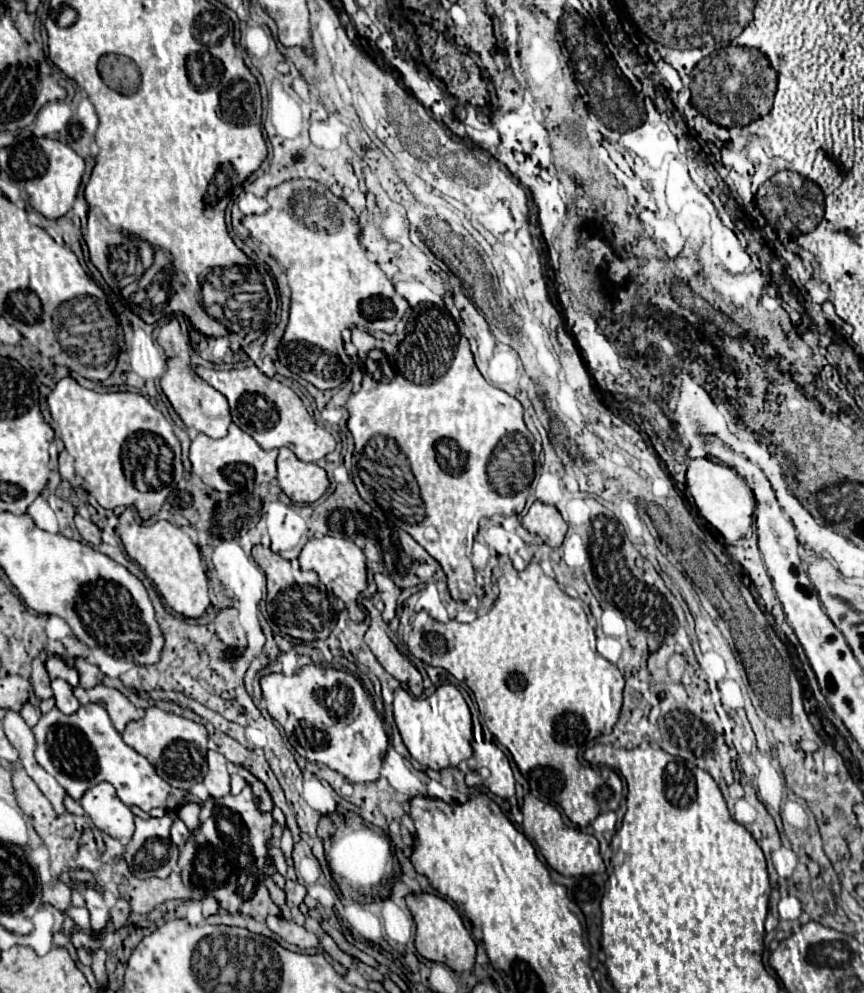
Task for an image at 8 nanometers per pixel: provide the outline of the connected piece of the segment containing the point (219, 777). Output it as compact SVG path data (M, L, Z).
M208 750L206 754L208 772L204 776L204 786L210 792L210 796L220 798L230 792L230 774L228 774L228 760L214 750Z

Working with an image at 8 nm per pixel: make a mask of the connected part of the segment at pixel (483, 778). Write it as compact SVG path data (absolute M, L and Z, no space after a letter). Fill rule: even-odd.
M461 687L460 691L463 694L471 712L473 741L478 745L480 744L480 748L476 748L476 750L474 750L474 756L468 760L466 784L468 784L470 788L482 788L482 786L484 786L484 788L488 788L492 794L496 794L496 796L500 796L500 798L506 800L512 800L515 797L516 781L514 779L510 762L508 762L506 754L500 750L497 744L491 741L493 734L490 730L488 730L488 726L486 726L486 722L488 722L488 720L484 720L485 718L481 715L473 692L470 690L470 693L472 693L472 695L470 695L470 693L467 693L467 691L463 690Z

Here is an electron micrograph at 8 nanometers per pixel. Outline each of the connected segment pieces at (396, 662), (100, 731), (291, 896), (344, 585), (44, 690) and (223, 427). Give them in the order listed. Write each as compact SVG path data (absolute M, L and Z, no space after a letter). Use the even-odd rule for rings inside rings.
M376 593L373 597L364 599L362 606L370 617L368 632L364 636L366 644L370 646L370 650L374 652L374 656L378 658L378 662L384 666L388 674L392 674L402 684L408 684L414 696L420 696L424 690L422 676L412 664L412 660L408 656L402 656L398 648L394 646L394 642L390 640L387 632L388 624L382 618L384 604L379 594Z
M100 704L80 706L80 710L72 716L66 716L54 708L40 716L40 722L32 728L32 732L36 736L38 764L52 774L74 800L80 800L88 788L106 780L116 788L126 806L138 806L144 812L150 812L152 808L178 810L184 806L184 790L166 784L142 754L124 744L122 736L110 722L110 716Z
M286 880L286 900L292 902L292 904L300 904L304 900L304 894L306 894L306 888L300 884L300 882L294 882L294 880Z
M324 536L320 540L312 538L304 544L300 552L300 568L314 570L324 582L324 586L332 588L332 592L346 604L346 610L352 620L356 622L364 620L364 612L358 608L356 598L366 588L366 556L354 542L346 538L332 538L332 536Z
M34 658L34 662L32 662L32 676L30 676L30 682L32 682L34 694L36 694L40 700L52 698L50 678L48 678L48 672L46 672L44 662L42 662L40 658Z
M178 320L168 322L166 326L162 326L160 334L158 334L158 344L164 348L166 356L168 356L168 370L160 380L160 386L166 394L166 398L170 400L172 408L176 410L176 414L184 420L186 426L194 426L198 432L208 434L210 438L224 438L228 432L228 426L232 422L230 410L228 410L228 402L226 398L214 390L208 382L204 382L190 366L190 356L188 356L188 342L180 332L180 324Z

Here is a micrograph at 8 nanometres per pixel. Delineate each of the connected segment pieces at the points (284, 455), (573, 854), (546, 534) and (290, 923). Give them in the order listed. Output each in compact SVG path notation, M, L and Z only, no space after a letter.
M280 448L278 460L278 486L292 502L312 504L328 490L328 476L318 464L306 464L296 458L290 448Z
M528 794L524 798L522 814L524 814L524 822L522 822L524 834L530 834L530 838L538 844L546 862L554 870L558 870L562 876L588 876L588 874L604 872L604 862L598 850L598 840L592 834L584 834L580 830L568 828L560 812L553 805Z
M534 502L528 510L528 514L522 518L522 526L530 532L540 536L548 546L558 548L566 534L566 522L562 520L556 506Z
M270 916L268 926L288 944L294 944L298 948L318 948L318 944L320 944L316 934L308 932L304 926L298 926L294 920L286 920L282 916Z

